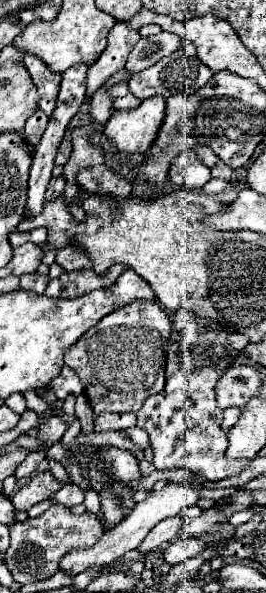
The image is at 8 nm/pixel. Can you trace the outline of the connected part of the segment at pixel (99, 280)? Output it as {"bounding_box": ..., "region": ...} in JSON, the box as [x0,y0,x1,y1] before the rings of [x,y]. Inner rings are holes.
{"bounding_box":[45,265,125,299],"region":[[[113,265],[105,275],[97,275],[93,271],[71,271],[71,273],[63,273],[61,277],[49,281],[45,295],[47,297],[57,297],[57,299],[77,299],[79,295],[91,293],[95,289],[107,289],[113,287],[113,281],[117,279],[117,275],[121,275],[125,269],[125,265]]]}

